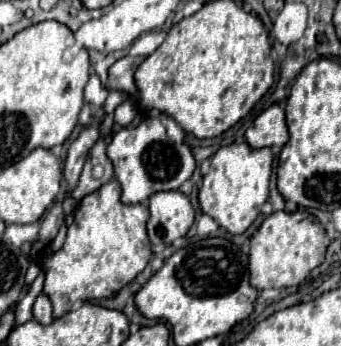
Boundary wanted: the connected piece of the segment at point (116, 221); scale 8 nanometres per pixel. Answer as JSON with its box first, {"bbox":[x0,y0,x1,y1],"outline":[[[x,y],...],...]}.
{"bbox":[41,179,151,317],"outline":[[[117,179],[107,181],[97,191],[85,195],[75,211],[75,223],[69,227],[59,251],[47,253],[41,261],[45,271],[43,293],[53,305],[53,317],[65,315],[75,301],[103,299],[117,293],[137,277],[151,259],[151,245],[145,223],[149,209],[143,203],[125,205],[119,199],[121,185]]]}

